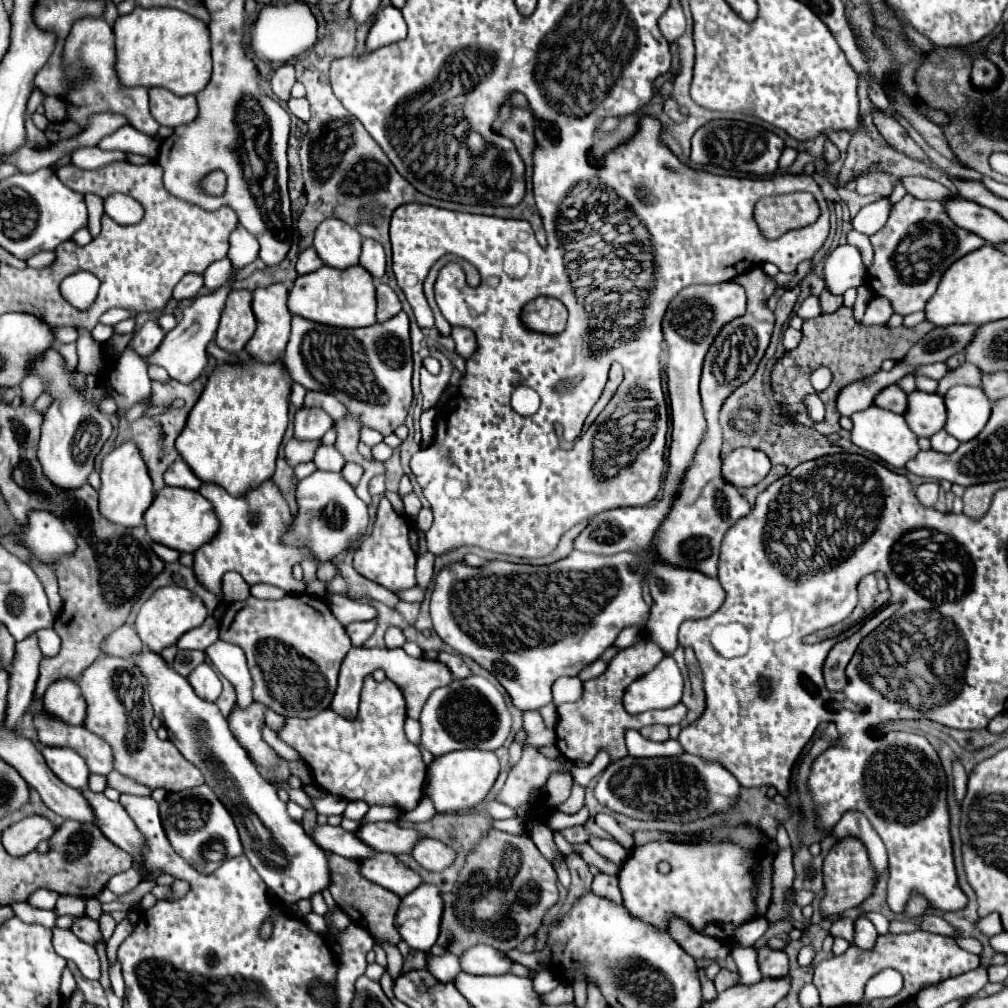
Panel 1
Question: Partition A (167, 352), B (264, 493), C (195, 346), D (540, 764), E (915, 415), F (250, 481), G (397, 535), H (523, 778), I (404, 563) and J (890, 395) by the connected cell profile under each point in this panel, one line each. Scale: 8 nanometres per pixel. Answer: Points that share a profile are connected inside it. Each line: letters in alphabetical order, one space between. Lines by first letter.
A C
B
D H
E
F
G I
J

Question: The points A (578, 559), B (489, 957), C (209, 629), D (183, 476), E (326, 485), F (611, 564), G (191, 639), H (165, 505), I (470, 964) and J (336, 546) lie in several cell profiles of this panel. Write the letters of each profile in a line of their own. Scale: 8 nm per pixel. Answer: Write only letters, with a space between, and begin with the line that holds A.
A F
B I
C G
D
E J
H

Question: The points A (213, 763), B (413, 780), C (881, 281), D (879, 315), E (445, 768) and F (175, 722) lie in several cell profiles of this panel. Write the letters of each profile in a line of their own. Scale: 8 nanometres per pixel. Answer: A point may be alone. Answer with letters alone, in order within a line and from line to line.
A F
B
C
D
E

